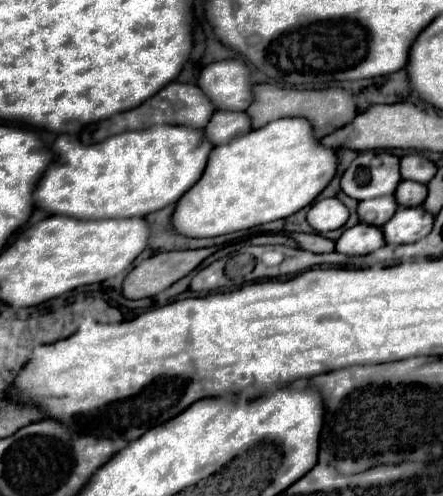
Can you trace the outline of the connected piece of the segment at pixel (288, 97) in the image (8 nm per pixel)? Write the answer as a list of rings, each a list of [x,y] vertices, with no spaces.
[[[255,85],[255,103],[249,105],[247,113],[251,117],[251,129],[263,127],[271,123],[273,119],[281,117],[303,117],[313,125],[313,135],[317,139],[341,129],[357,115],[353,95],[343,89],[323,89],[323,91],[293,91],[293,89],[281,89],[277,85]]]

